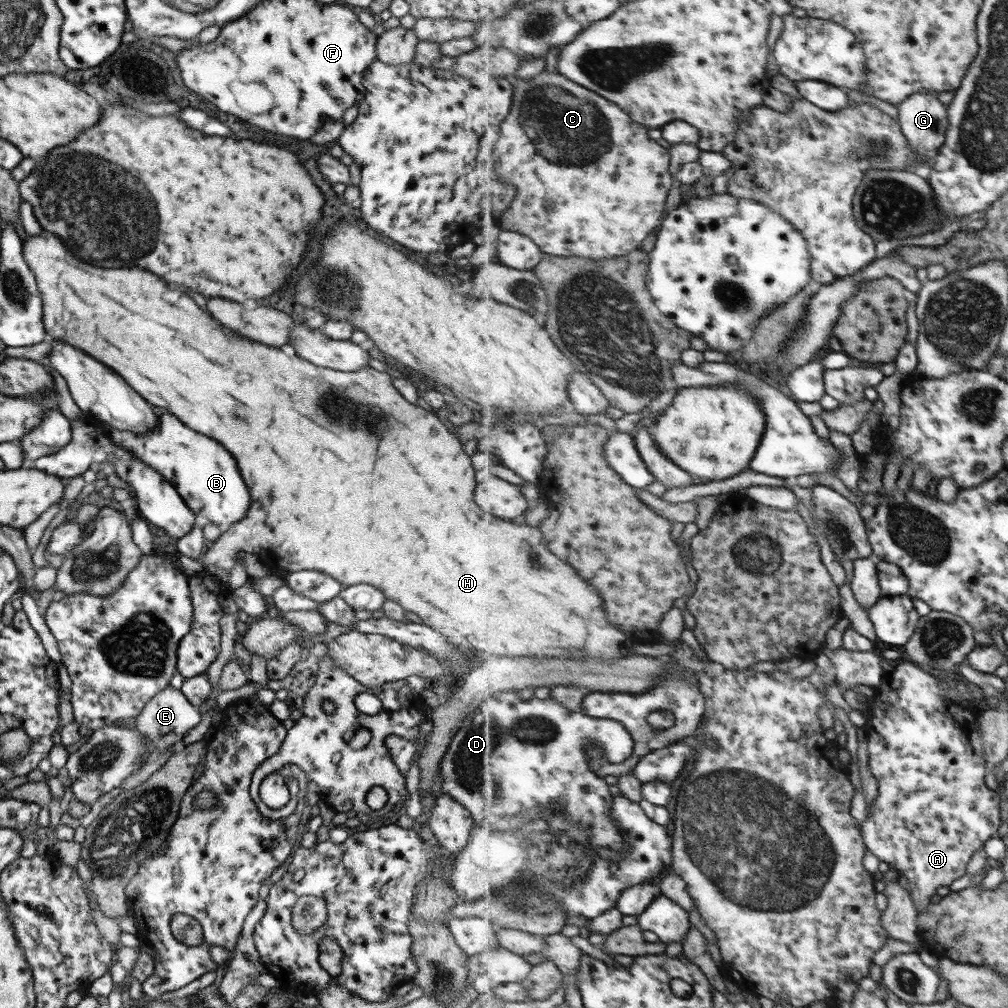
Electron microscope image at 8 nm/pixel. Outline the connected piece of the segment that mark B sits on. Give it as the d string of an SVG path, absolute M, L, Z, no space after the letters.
M159 410L159 414L153 429L143 435L108 429L107 436L170 482L192 514L203 516L221 533L225 532L246 515L250 505L235 459L215 440L190 430L171 413Z

